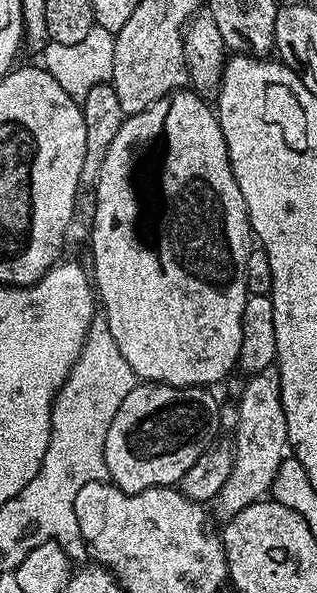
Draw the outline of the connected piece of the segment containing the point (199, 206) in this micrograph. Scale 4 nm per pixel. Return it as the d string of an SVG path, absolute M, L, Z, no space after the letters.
M178 90L169 93L169 95L165 96L159 102L147 106L147 110L132 113L131 118L125 118L123 120L122 125L119 126L119 132L115 136L115 140L111 143L110 150L107 152L106 161L103 164L101 184L95 189L95 195L97 195L97 205L93 208L93 268L91 267L91 276L95 281L95 292L99 297L100 307L101 304L105 307L103 319L109 324L111 338L115 338L115 346L119 346L119 354L123 354L123 358L127 360L127 366L131 366L131 370L135 370L135 374L145 382L170 384L176 388L204 388L206 386L214 386L213 384L220 385L238 367L240 347L243 343L244 304L250 296L247 290L247 258L255 247L255 237L249 226L247 206L243 202L243 190L239 190L239 182L235 182L235 174L231 170L227 142L223 138L223 130L217 121L216 111L206 101L202 100L196 92L192 90Z

